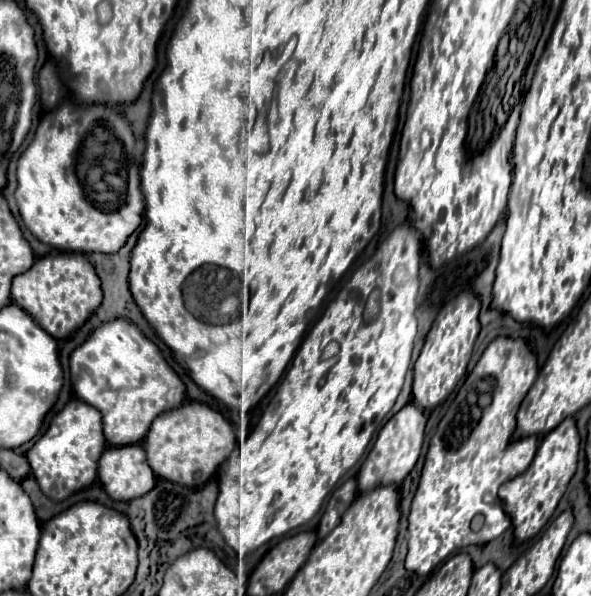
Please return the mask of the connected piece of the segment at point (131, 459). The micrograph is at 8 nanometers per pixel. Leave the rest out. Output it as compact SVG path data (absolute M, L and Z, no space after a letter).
M127 444L127 446L109 446L99 458L99 482L107 490L113 500L133 500L149 492L157 478L149 468L145 448L141 444Z

